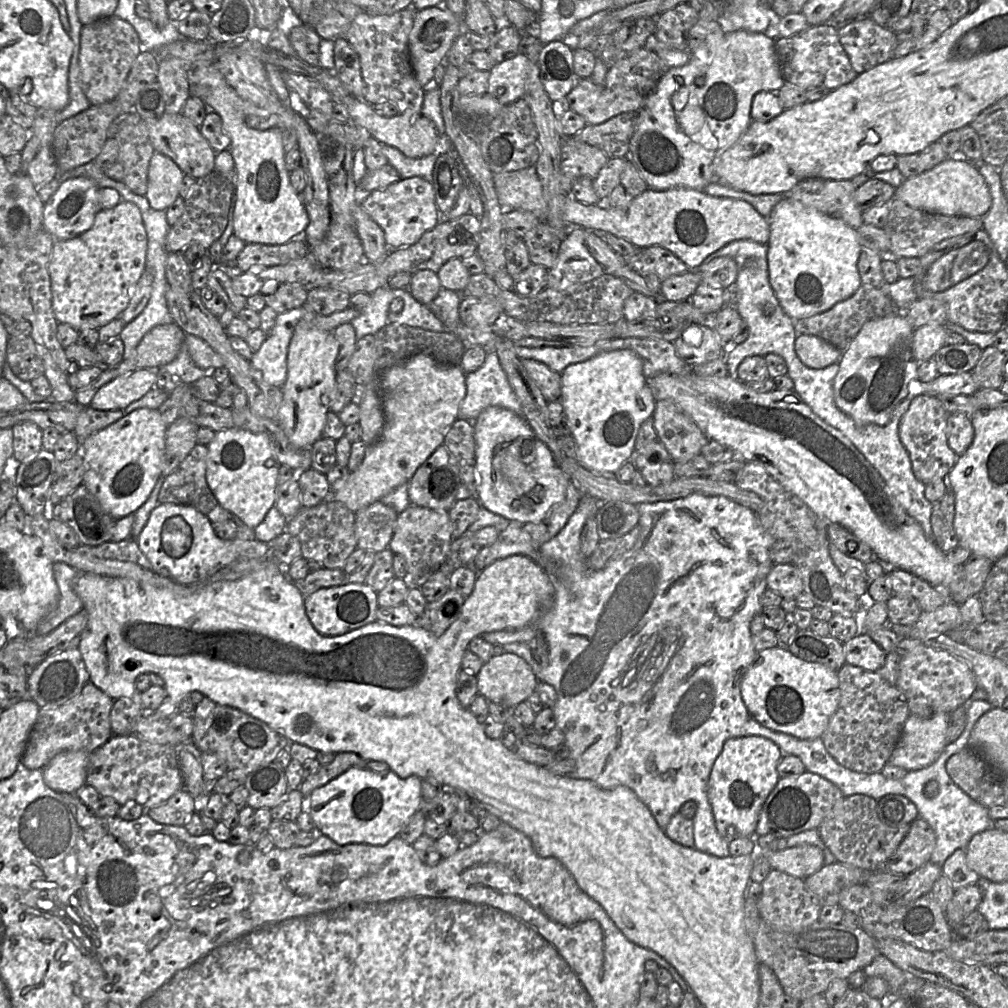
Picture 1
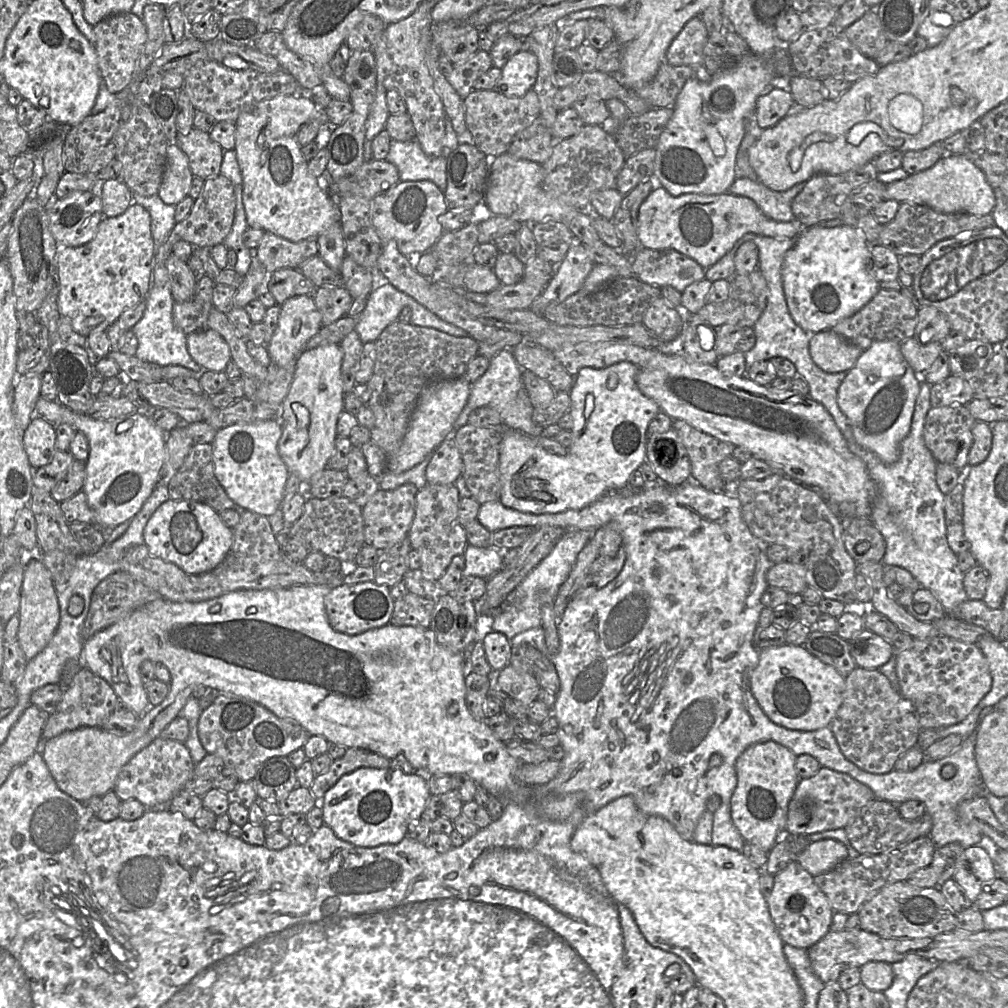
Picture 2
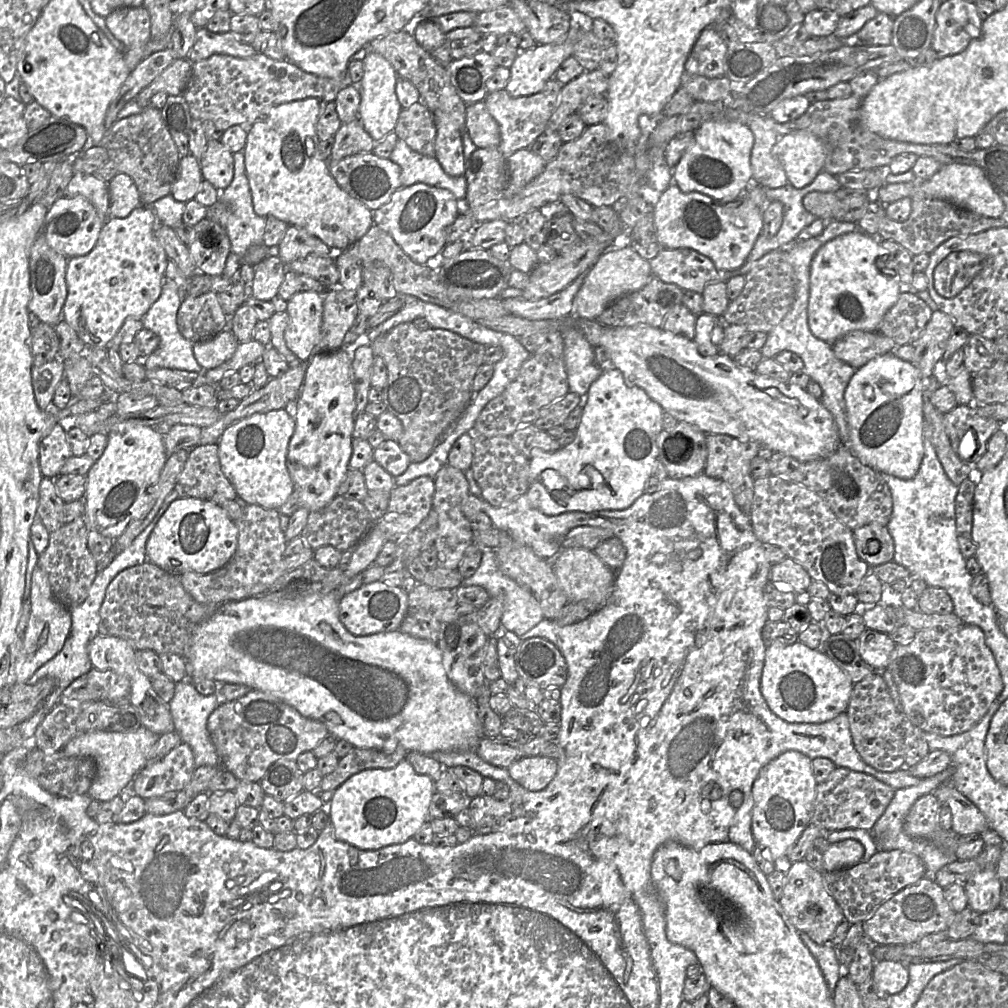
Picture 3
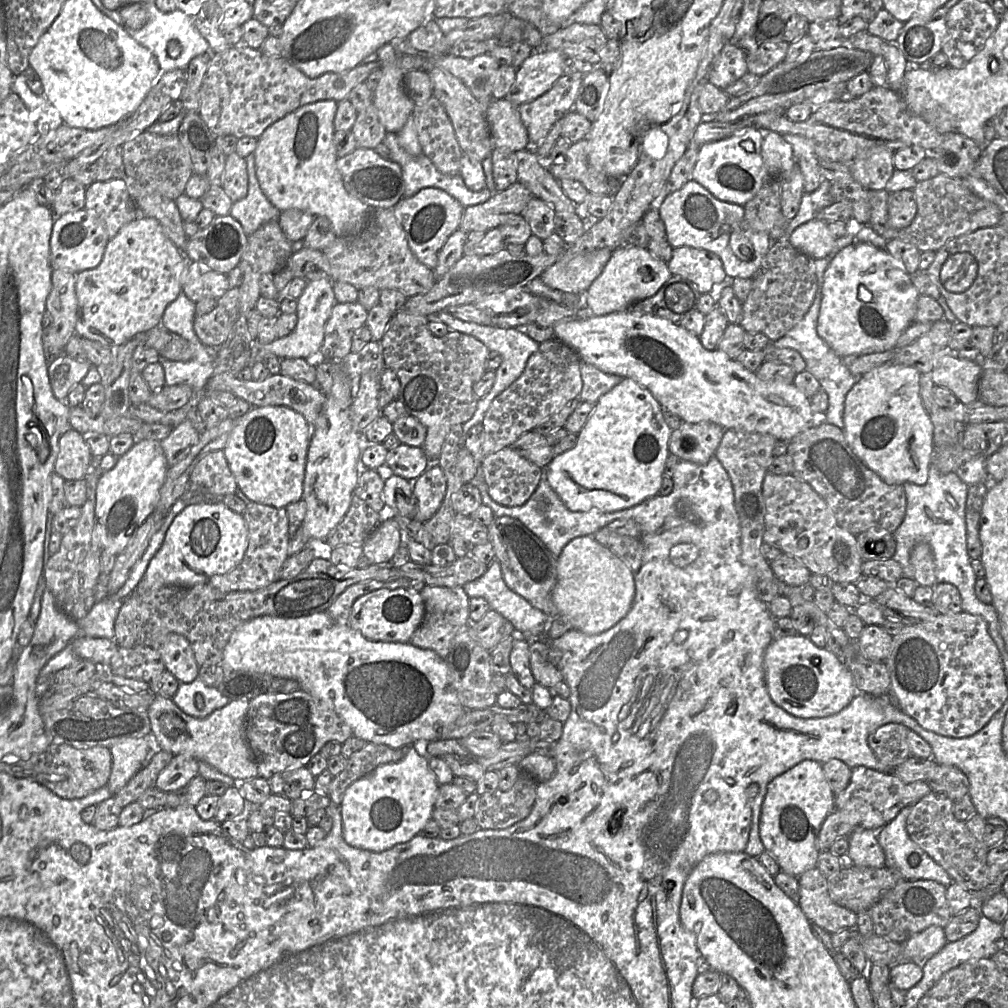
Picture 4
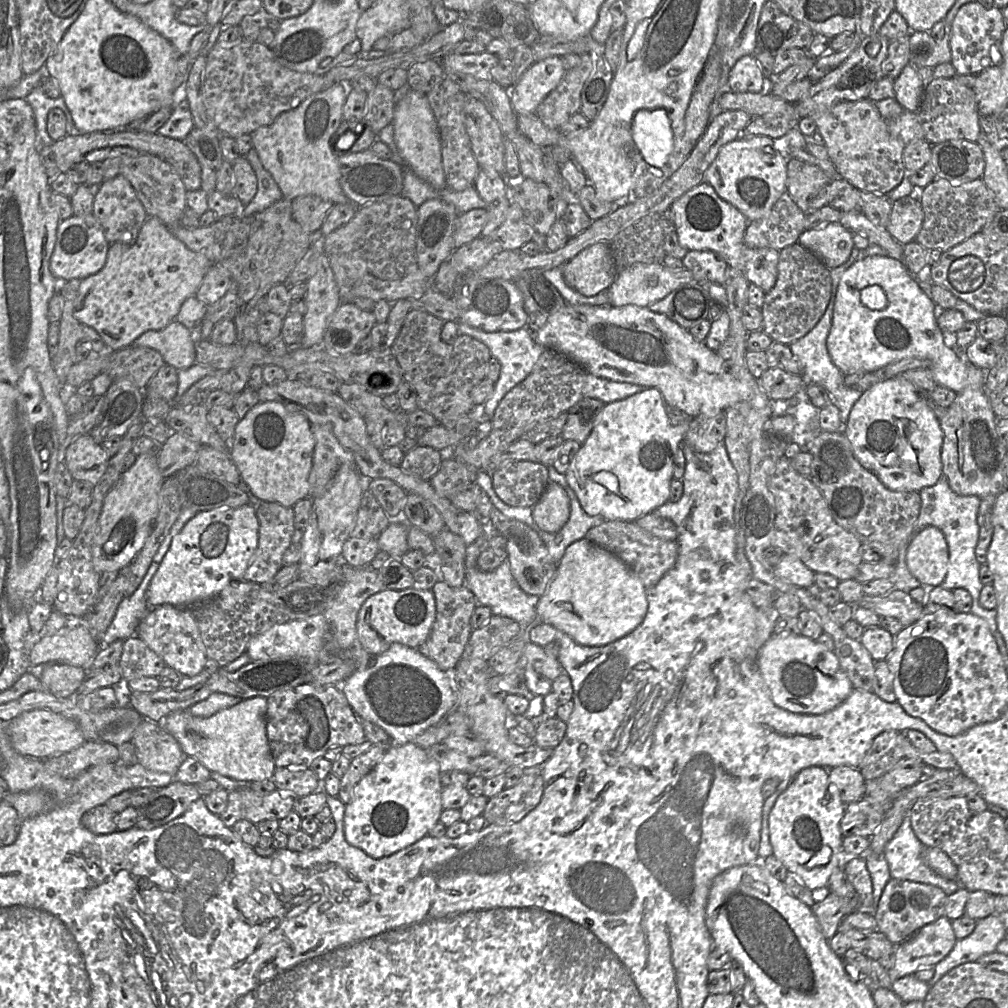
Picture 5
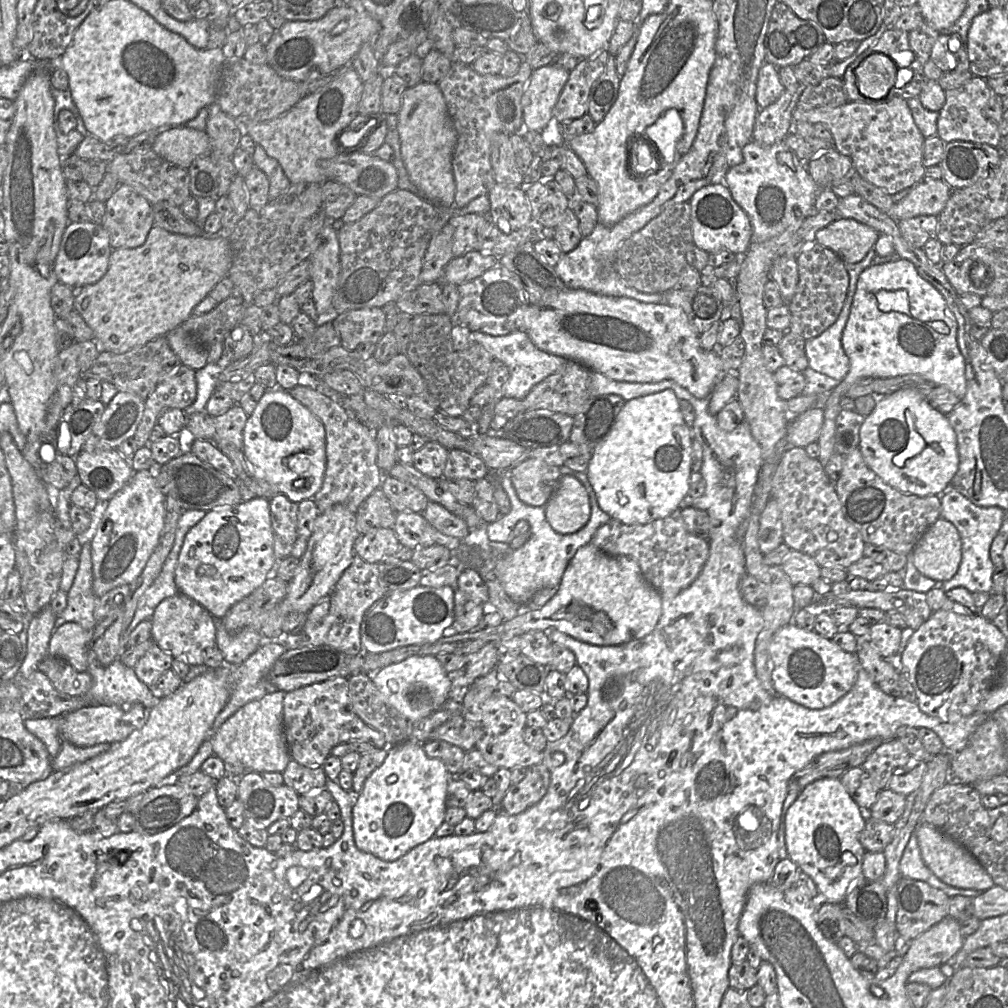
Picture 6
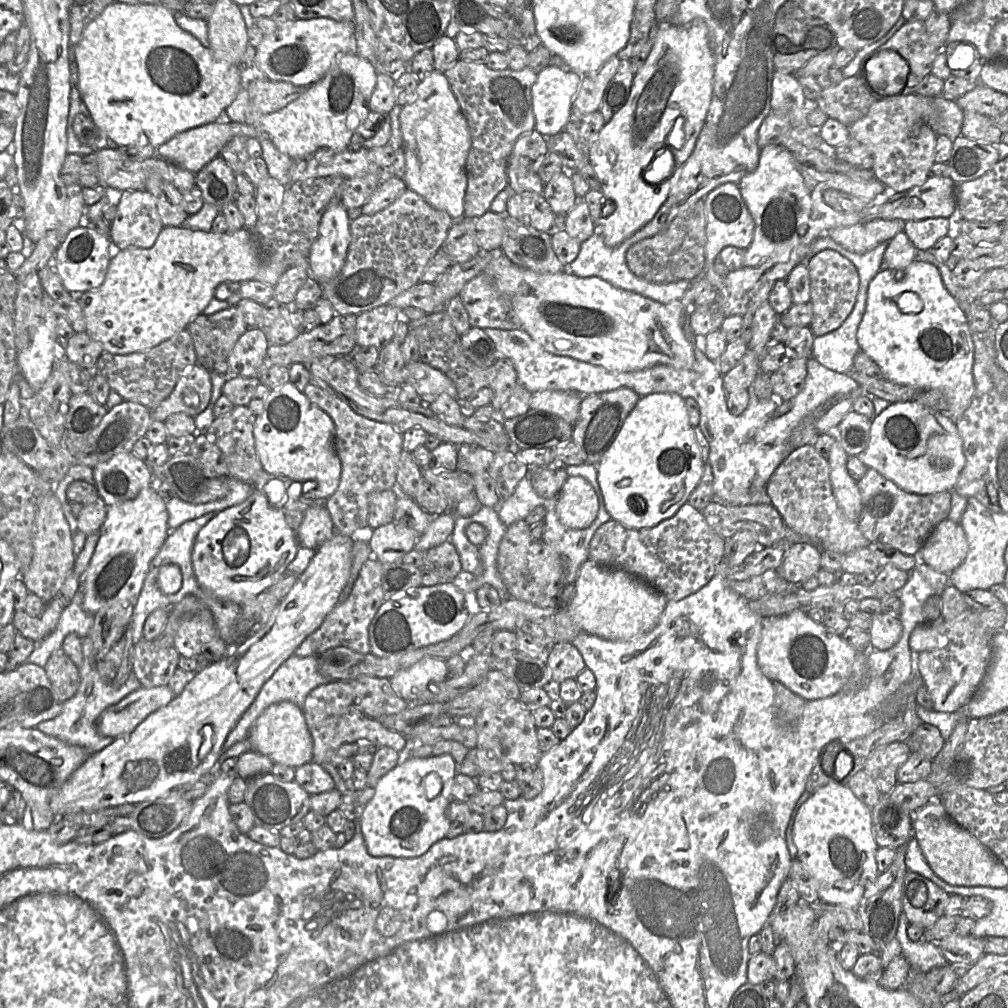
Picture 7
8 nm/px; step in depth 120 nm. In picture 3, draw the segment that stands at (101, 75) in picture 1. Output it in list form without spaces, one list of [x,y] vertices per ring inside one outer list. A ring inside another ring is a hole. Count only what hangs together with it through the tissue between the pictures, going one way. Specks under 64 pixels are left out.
[[[123,7],[105,17],[105,24],[111,34],[122,43],[127,67],[133,71],[144,58],[144,49],[150,40],[151,23],[147,7]]]

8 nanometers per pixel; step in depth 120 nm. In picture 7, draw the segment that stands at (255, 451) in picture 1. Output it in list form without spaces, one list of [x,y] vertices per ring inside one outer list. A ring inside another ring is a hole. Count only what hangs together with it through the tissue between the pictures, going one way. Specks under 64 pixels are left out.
[[[292,383],[270,392],[262,413],[256,416],[253,435],[257,455],[267,473],[284,475],[301,484],[309,480],[318,482],[316,489],[302,496],[327,500],[337,490],[342,468],[335,449],[334,422]]]

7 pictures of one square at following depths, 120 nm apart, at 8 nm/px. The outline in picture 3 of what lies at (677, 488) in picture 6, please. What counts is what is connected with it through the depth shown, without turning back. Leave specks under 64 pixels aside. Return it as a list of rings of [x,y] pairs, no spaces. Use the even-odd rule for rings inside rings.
[[[616,368],[605,369],[591,384],[583,398],[581,421],[575,439],[555,452],[532,450],[529,458],[529,489],[538,492],[538,509],[546,515],[565,512],[623,510],[645,493],[645,484],[652,475],[658,458],[657,438],[663,430],[663,408],[640,387],[625,378]]]

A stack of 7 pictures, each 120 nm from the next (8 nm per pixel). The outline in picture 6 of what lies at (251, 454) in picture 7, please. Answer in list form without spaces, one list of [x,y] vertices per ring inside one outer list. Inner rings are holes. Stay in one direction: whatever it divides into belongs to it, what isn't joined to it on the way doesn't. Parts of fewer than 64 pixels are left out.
[[[234,404],[229,410],[219,416],[211,416],[215,428],[215,435],[212,439],[217,447],[235,446],[243,449],[243,430],[248,415],[238,404]]]

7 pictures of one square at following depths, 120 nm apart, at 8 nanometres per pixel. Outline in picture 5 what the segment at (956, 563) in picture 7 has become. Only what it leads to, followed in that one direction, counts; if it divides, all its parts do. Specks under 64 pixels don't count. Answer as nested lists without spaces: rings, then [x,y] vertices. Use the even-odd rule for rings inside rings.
[[[927,526],[915,532],[906,554],[910,572],[927,587],[941,586],[948,570],[949,551],[943,532]]]

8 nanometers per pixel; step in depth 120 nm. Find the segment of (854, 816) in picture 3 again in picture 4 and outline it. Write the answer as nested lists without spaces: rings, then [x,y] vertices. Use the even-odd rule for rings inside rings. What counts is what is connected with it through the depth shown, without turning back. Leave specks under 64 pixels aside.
[[[854,767],[848,786],[835,796],[835,811],[856,814],[858,828],[878,831],[903,808],[916,804],[930,792],[932,788],[928,781],[906,784],[894,775],[894,771],[884,773],[867,767]]]

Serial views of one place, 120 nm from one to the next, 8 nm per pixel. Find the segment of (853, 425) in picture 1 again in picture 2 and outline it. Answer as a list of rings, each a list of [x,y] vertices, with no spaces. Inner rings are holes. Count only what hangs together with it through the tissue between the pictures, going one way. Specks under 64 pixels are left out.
[[[922,381],[916,400],[909,434],[900,447],[900,456],[893,464],[886,464],[856,439],[850,421],[845,420],[845,439],[849,449],[866,465],[877,487],[871,520],[886,541],[882,563],[908,570],[920,586],[929,589],[942,603],[946,615],[954,615],[957,608],[969,600],[963,585],[964,573],[959,567],[957,554],[947,541],[945,522],[945,494],[936,481],[937,461],[926,446],[923,431],[927,413],[932,407],[932,384]]]

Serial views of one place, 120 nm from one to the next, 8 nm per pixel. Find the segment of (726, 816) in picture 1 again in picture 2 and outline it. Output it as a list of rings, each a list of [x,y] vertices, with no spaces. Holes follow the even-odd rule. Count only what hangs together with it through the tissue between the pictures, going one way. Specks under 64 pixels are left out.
[[[765,741],[749,746],[735,763],[737,784],[730,798],[732,822],[745,842],[750,842],[766,852],[784,835],[788,805],[800,780],[795,770],[796,757],[787,747],[775,741]]]

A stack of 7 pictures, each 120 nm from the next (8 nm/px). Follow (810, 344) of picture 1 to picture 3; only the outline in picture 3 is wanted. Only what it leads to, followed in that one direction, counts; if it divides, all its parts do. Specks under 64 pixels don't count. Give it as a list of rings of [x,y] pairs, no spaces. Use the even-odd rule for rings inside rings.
[[[858,330],[835,341],[832,350],[838,359],[859,369],[869,360],[892,352],[896,346],[893,339],[879,332]]]

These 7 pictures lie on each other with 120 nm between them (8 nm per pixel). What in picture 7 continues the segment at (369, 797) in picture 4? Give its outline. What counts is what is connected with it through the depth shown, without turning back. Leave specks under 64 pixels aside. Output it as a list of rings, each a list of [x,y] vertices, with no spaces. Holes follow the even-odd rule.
[[[448,754],[408,757],[386,773],[374,787],[375,793],[360,817],[360,828],[369,855],[415,858],[446,839],[451,823],[447,808],[453,801],[452,788],[456,775],[457,764]]]

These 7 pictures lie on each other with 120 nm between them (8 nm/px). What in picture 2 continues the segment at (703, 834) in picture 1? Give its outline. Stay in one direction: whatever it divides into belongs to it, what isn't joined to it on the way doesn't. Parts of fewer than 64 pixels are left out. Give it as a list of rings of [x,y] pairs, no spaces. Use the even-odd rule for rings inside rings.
[[[723,803],[713,812],[713,826],[711,831],[711,845],[725,846],[741,851],[745,840],[732,822],[730,804]]]

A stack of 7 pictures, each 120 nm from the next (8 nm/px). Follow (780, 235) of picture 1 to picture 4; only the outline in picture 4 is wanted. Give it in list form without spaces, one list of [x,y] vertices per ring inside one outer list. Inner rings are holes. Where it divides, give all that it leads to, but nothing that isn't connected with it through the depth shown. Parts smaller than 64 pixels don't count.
[[[855,241],[831,258],[824,272],[821,294],[817,333],[844,359],[895,349],[902,333],[914,322],[920,295],[902,261],[888,253],[886,248]]]

